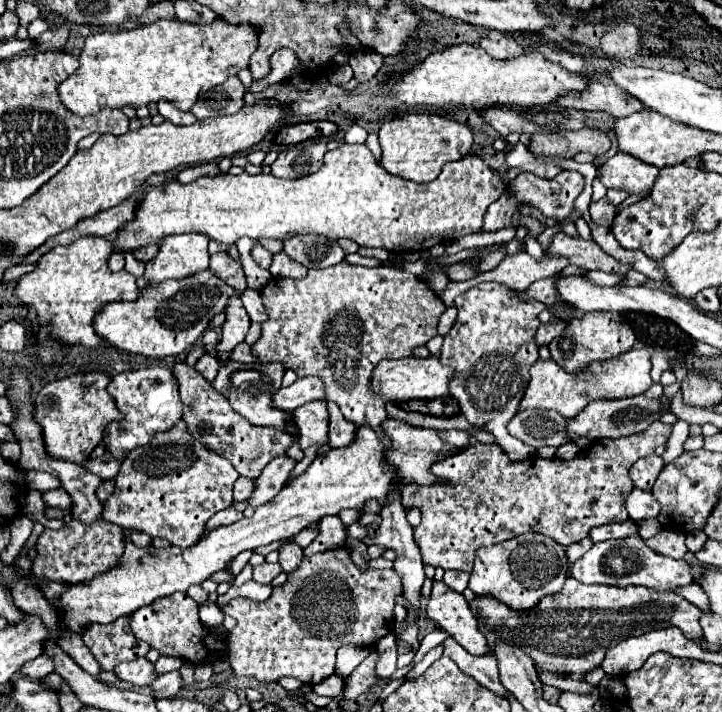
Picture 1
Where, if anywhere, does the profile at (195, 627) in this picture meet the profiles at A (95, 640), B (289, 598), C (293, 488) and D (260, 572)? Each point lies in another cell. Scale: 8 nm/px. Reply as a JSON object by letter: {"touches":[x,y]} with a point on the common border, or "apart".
{"A":{"touches":[136,636]},"B":{"touches":[226,645]},"C":{"touches":[155,601]},"D":"apart"}

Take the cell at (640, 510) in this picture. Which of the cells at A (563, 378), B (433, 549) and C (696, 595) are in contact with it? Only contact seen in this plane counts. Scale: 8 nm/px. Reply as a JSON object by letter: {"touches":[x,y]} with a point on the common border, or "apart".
{"A":"apart","B":{"touches":[625,505]},"C":"apart"}

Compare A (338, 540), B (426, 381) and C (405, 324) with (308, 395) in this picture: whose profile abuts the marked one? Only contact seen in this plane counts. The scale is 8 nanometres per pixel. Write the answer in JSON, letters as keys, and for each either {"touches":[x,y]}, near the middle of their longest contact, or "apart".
{"A":"apart","B":"apart","C":{"touches":[320,379]}}

